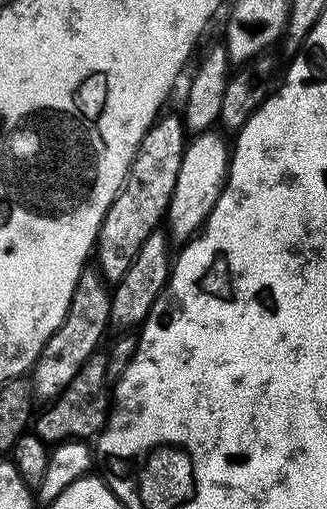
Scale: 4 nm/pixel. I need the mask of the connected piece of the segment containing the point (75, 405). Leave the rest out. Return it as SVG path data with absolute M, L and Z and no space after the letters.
M96 351L80 367L76 379L68 383L66 390L45 406L46 410L37 414L33 422L33 432L37 433L47 446L59 445L61 441L71 439L90 439L106 428L112 408L112 382L108 375L107 354Z

